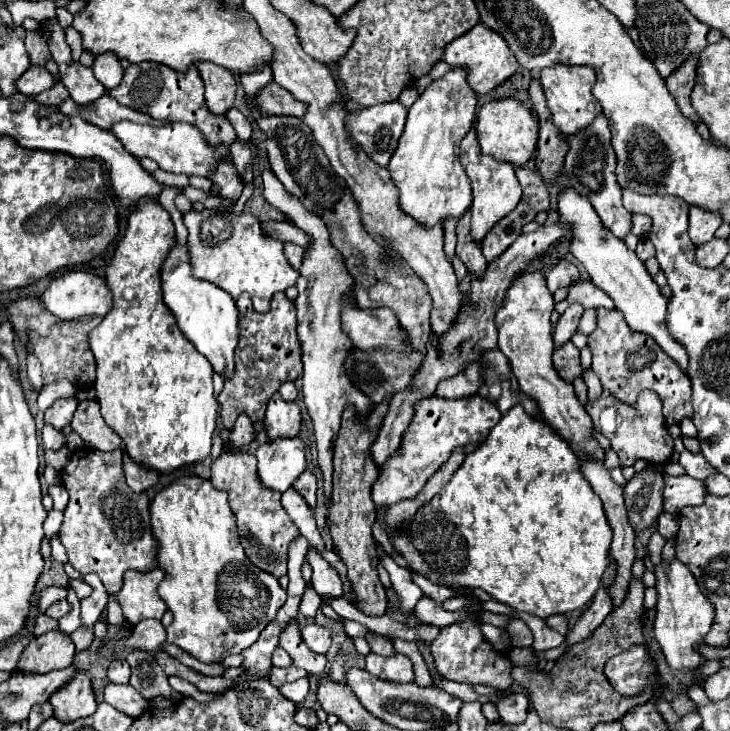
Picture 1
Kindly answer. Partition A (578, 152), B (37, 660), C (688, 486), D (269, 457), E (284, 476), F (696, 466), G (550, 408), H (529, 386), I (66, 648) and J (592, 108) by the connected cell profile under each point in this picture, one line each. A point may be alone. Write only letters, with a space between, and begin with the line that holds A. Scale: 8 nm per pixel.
A
B I
C
D E
F
G H
J

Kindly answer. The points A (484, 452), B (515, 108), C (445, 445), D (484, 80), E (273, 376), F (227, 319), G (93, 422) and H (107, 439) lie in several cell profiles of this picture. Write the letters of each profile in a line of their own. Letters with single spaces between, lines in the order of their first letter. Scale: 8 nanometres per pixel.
A
B
C
D
E
F
G H

